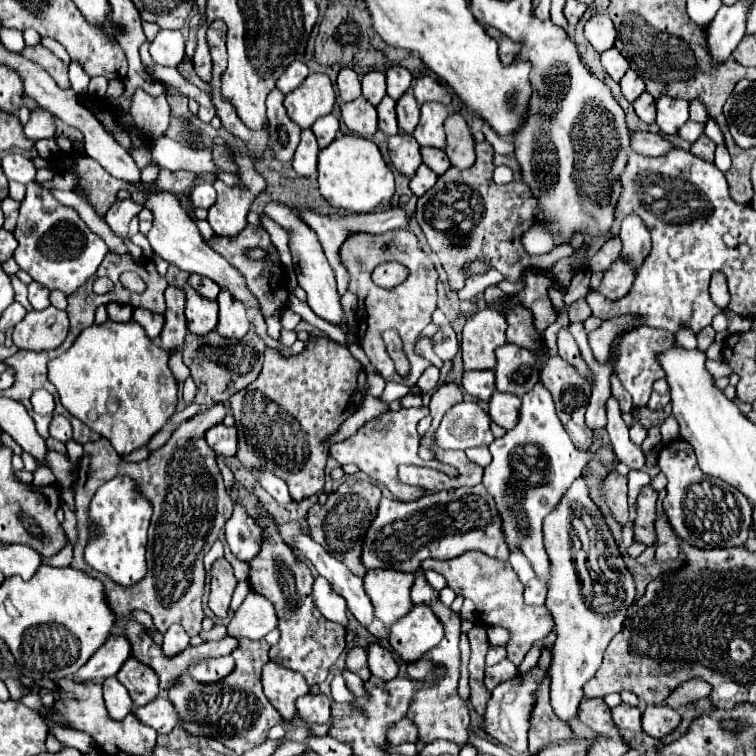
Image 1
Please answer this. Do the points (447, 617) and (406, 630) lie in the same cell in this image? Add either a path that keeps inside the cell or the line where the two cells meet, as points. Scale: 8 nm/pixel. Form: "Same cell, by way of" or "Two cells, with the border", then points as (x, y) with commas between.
Two cells, with the border (407, 666), (408, 664), (421, 661), (445, 636), (443, 624), (432, 612), (432, 609), (428, 605), (415, 605)

